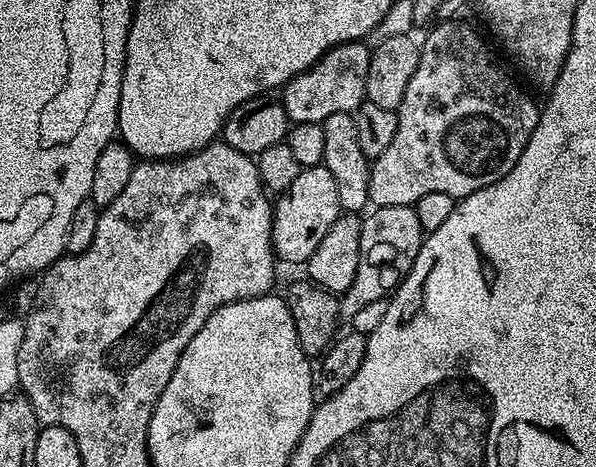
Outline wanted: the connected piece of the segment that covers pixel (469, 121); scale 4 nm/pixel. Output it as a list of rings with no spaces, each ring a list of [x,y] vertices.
[[[439,21],[429,31],[431,34],[421,39],[420,64],[416,64],[416,72],[396,111],[396,136],[392,136],[392,144],[370,164],[370,202],[374,206],[413,206],[420,196],[428,196],[428,192],[444,192],[457,200],[467,198],[480,188],[488,188],[520,160],[524,144],[528,144],[536,128],[539,103],[534,103],[498,67],[485,40],[462,21]]]

